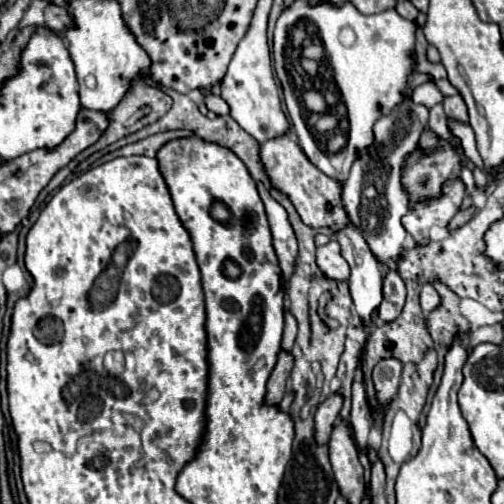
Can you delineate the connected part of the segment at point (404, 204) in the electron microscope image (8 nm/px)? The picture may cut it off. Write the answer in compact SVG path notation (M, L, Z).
M410 98L396 106L388 116L382 116L374 124L374 142L358 152L350 168L350 176L344 182L342 202L348 212L350 222L362 232L370 250L380 262L392 262L404 252L406 230L400 218L408 212L408 192L402 186L402 168L406 156L410 156L418 146L418 136L422 128L428 126L428 108L414 104Z

